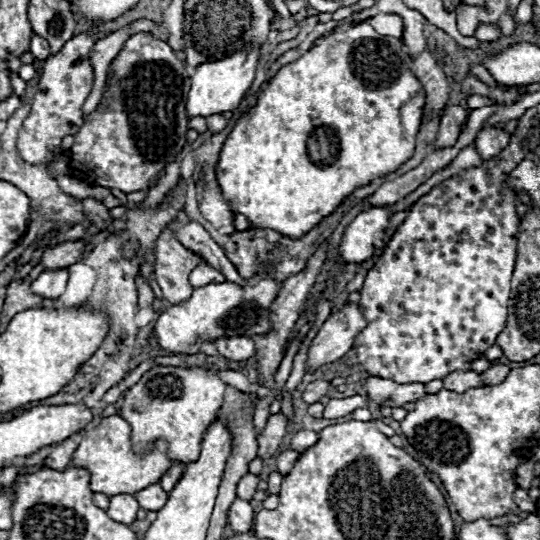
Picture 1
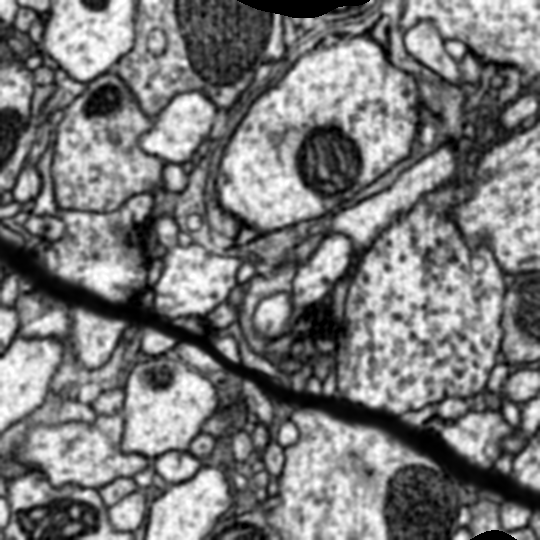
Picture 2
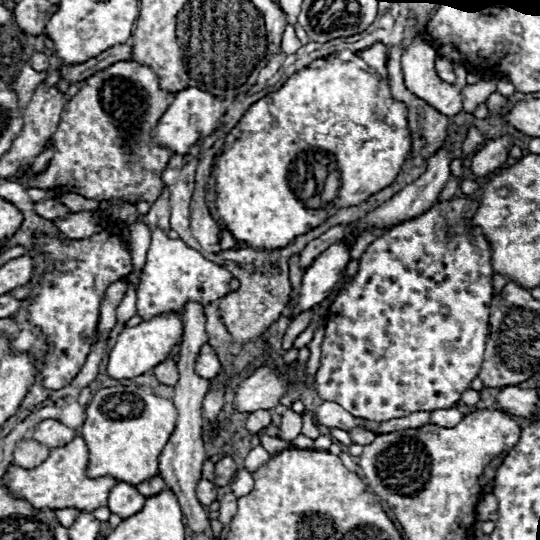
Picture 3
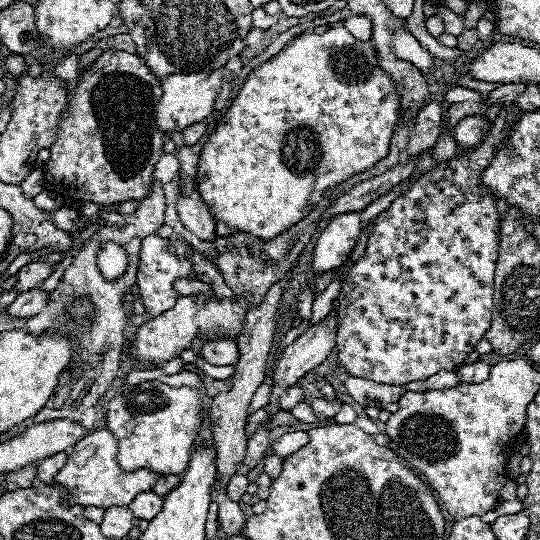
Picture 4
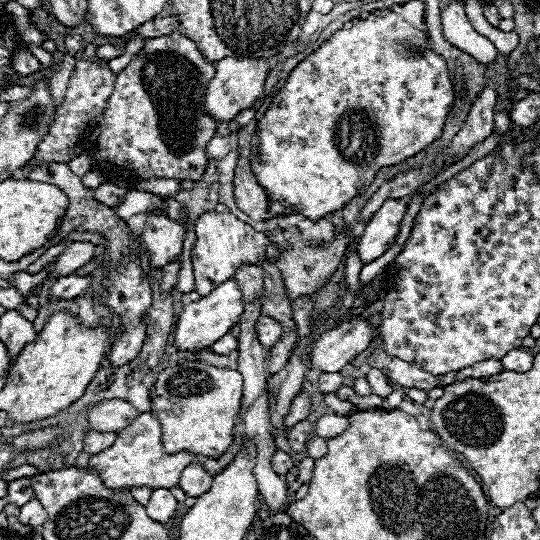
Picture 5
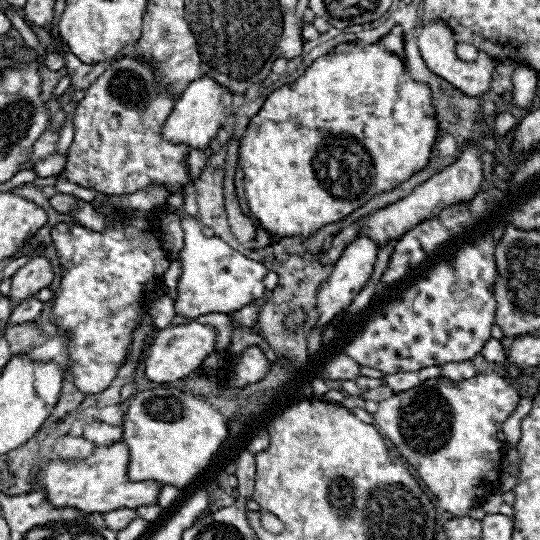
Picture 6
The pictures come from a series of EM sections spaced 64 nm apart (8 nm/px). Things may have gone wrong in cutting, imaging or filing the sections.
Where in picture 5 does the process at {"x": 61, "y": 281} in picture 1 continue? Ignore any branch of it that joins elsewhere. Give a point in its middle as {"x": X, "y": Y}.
{"x": 70, "y": 286}

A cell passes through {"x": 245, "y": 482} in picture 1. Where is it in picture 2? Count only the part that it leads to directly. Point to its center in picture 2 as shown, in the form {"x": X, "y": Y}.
{"x": 242, "y": 445}

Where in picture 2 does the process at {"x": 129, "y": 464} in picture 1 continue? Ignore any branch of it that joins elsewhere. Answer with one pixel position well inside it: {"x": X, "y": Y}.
{"x": 90, "y": 456}

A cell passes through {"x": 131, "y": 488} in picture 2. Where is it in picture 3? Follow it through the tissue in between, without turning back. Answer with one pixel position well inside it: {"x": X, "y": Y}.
{"x": 68, "y": 517}

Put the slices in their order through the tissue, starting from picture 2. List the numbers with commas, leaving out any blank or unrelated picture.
2, 6, 3, 5, 4, 1

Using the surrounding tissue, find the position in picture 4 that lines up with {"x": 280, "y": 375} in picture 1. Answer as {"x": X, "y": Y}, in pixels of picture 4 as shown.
{"x": 266, "y": 380}

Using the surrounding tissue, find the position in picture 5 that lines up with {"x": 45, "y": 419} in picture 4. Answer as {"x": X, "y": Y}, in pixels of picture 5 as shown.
{"x": 93, "y": 397}

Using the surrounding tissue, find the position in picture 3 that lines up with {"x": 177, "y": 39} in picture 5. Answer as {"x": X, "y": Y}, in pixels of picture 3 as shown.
{"x": 141, "y": 64}

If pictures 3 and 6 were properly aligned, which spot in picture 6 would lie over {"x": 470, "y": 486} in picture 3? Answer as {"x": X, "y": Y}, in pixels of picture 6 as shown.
{"x": 495, "y": 439}

